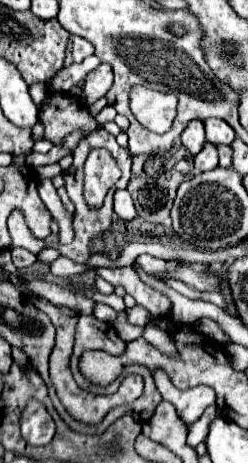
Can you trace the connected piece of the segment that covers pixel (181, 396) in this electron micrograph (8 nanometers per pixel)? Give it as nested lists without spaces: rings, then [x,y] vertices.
[[[156,369],[156,371],[152,371],[152,377],[154,377],[156,389],[160,391],[162,399],[170,401],[176,407],[176,413],[180,415],[184,425],[192,425],[194,421],[198,421],[200,415],[204,413],[204,409],[208,405],[214,405],[214,401],[216,401],[214,391],[206,385],[198,385],[194,389],[180,391],[172,385],[172,381],[168,379],[168,375],[164,371]]]

